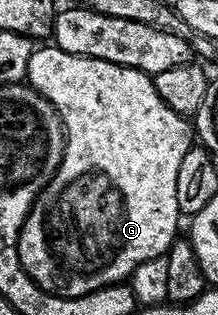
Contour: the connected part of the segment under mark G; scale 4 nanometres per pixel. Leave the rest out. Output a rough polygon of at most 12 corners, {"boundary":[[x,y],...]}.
{"boundary":[[35,47],[66,150],[18,231],[60,296],[179,235],[187,117],[147,73]]}

